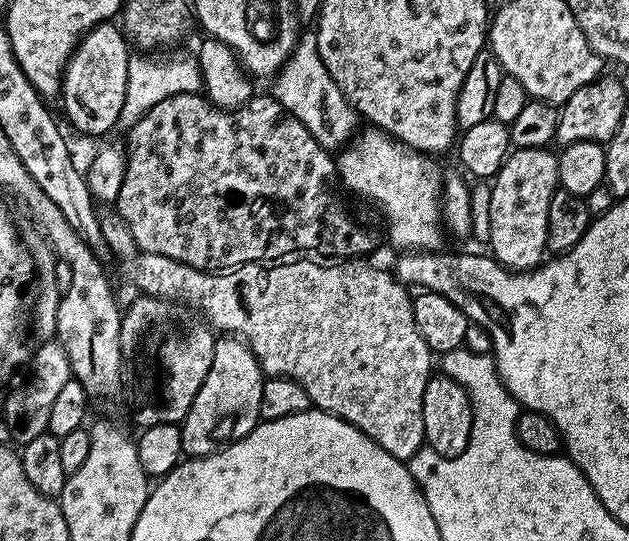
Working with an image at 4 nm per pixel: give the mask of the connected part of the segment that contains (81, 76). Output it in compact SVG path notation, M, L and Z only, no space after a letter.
M116 22L101 23L81 36L81 42L65 66L60 94L60 98L65 99L65 111L76 130L96 137L105 137L108 131L114 130L127 90L130 54L130 44Z

